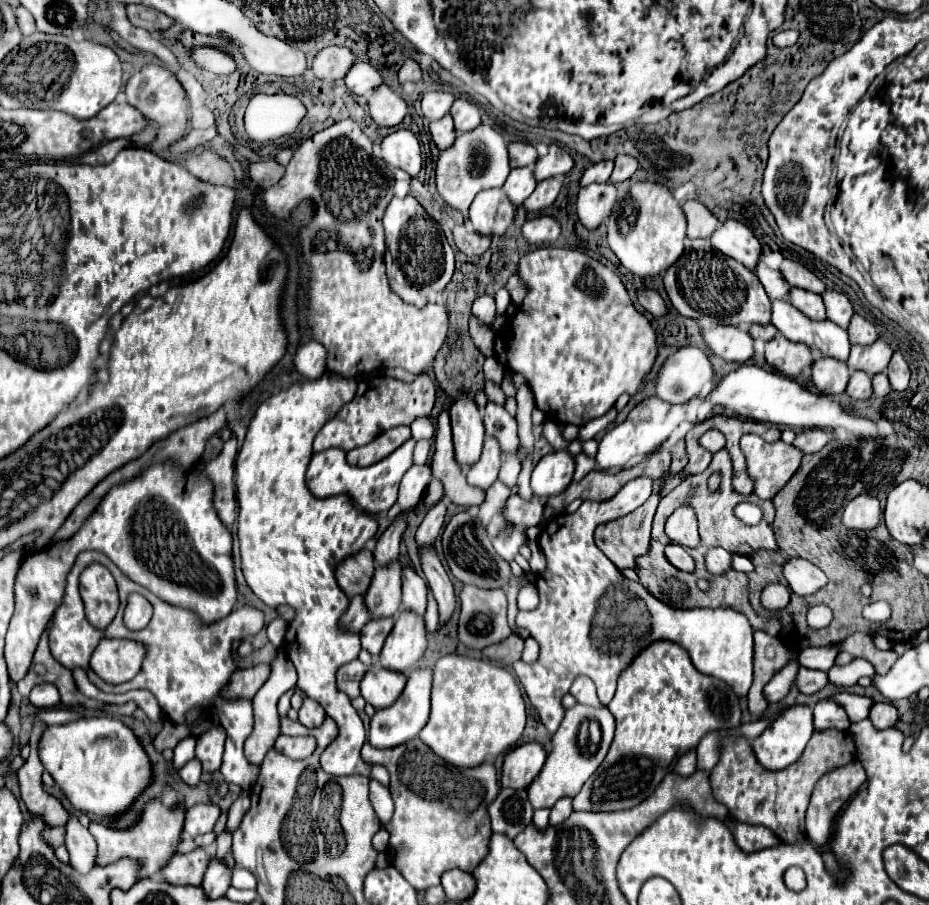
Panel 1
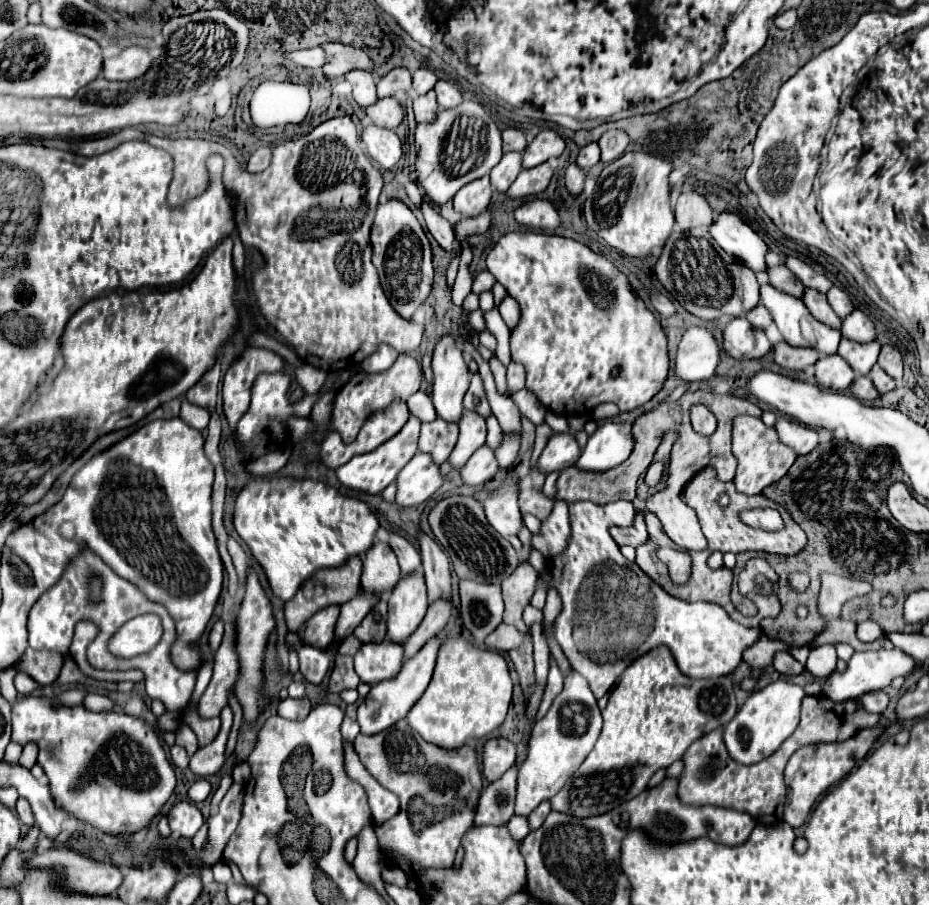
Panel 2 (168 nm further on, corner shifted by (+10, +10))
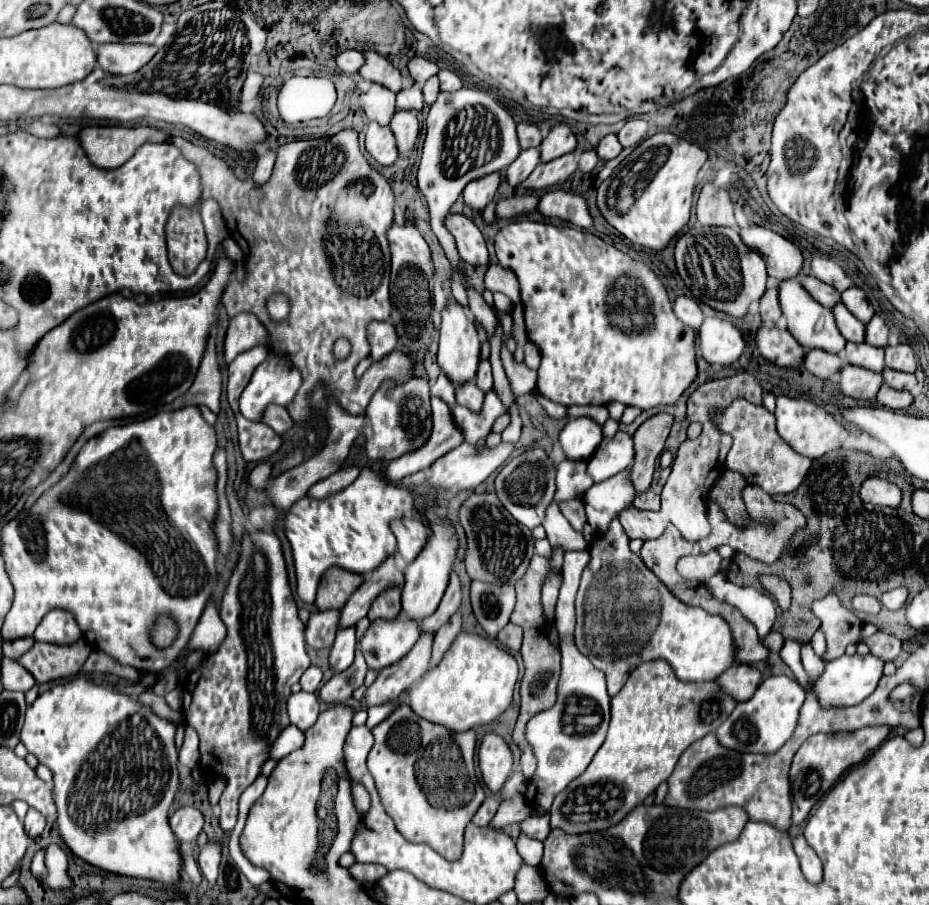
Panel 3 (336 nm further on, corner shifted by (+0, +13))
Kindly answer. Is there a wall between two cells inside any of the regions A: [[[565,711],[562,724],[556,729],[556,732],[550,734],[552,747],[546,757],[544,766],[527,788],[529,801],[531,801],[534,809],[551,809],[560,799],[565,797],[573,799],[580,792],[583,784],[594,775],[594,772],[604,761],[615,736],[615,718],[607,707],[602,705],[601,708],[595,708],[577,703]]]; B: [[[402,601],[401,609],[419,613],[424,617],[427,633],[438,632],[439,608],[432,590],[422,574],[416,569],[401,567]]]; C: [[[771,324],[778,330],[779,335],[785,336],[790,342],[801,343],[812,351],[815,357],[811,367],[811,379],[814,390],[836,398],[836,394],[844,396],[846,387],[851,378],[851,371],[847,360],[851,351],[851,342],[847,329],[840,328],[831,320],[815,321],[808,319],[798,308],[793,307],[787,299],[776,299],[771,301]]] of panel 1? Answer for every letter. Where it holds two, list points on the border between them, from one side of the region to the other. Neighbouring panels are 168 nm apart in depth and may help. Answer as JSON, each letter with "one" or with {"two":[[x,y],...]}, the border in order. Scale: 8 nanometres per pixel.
{"A":"one","B":{"two":[[428,588],[426,592],[426,609],[423,615]]},"C":{"two":[[815,359],[829,356],[846,361]]}}

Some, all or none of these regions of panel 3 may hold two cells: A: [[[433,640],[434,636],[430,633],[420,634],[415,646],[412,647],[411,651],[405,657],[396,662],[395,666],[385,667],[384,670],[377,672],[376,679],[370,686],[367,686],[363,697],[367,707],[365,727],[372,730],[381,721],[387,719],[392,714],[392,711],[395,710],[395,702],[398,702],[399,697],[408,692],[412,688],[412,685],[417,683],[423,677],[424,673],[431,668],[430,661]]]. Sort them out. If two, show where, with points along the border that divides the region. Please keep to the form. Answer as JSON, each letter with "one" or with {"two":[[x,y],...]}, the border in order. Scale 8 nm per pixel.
{"A":{"two":[[394,703],[385,702],[367,708]]}}

